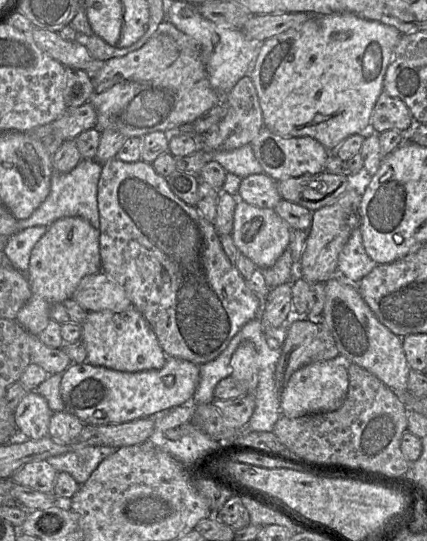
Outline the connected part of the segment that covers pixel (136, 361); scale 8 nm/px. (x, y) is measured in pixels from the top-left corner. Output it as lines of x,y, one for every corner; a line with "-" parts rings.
131,306
122,312
88,312
81,325
86,351
86,362
93,366
103,366
121,372
160,370
167,361
153,329
143,315

